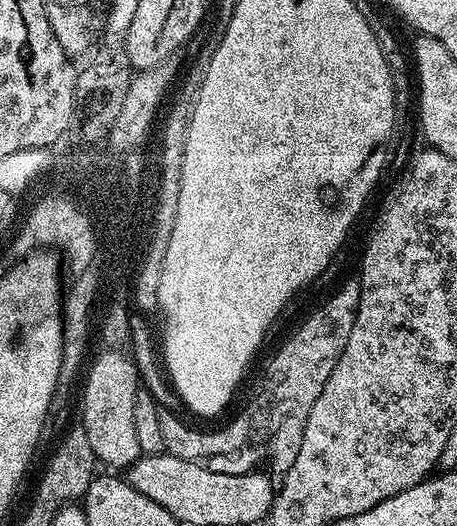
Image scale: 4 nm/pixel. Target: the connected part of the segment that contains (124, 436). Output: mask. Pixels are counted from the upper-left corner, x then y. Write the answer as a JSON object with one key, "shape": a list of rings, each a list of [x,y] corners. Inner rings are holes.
{"shape":[[[103,350],[103,353],[91,364],[91,369],[86,369],[87,385],[83,388],[83,419],[81,425],[88,435],[93,454],[100,465],[108,464],[108,469],[130,469],[131,465],[139,459],[141,453],[137,446],[137,429],[133,426],[133,402],[135,394],[140,387],[140,371],[130,355],[123,350]]]}

